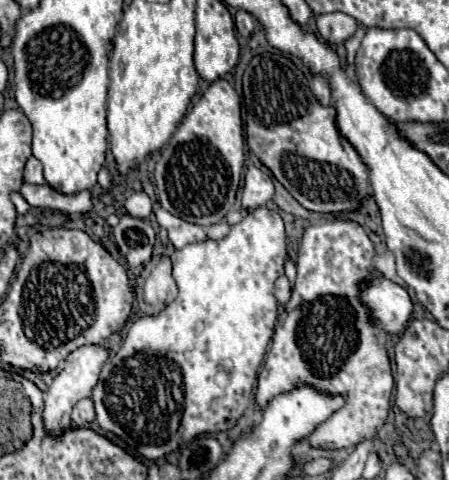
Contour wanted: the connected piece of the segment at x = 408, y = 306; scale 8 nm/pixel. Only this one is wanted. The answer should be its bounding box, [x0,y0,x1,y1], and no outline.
[362,276,412,334]

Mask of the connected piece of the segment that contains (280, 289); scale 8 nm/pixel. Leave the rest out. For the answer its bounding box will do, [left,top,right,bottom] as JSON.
[274,276,292,306]

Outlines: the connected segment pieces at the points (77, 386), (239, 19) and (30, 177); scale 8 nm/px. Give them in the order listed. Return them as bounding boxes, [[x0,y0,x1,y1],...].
[[44,346,108,436],[234,10,256,38],[24,156,44,184]]

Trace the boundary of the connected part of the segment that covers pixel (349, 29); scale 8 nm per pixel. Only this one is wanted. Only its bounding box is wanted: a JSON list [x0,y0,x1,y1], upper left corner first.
[316,12,358,46]

